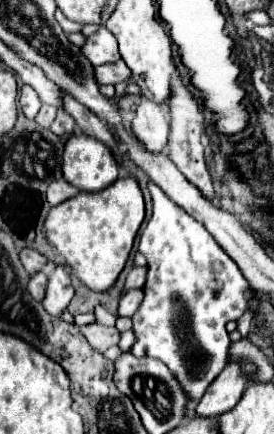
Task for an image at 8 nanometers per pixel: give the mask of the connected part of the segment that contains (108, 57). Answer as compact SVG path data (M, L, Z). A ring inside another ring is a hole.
M100 27L94 35L86 37L86 43L80 47L80 51L94 67L104 63L114 63L120 59L118 43L114 41L114 35L106 27Z

